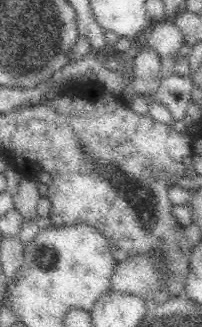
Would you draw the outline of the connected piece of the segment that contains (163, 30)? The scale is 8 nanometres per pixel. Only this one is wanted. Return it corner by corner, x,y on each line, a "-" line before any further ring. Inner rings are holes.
172,19
154,23
141,39
143,45
152,47
161,58
174,56
185,45
185,38

